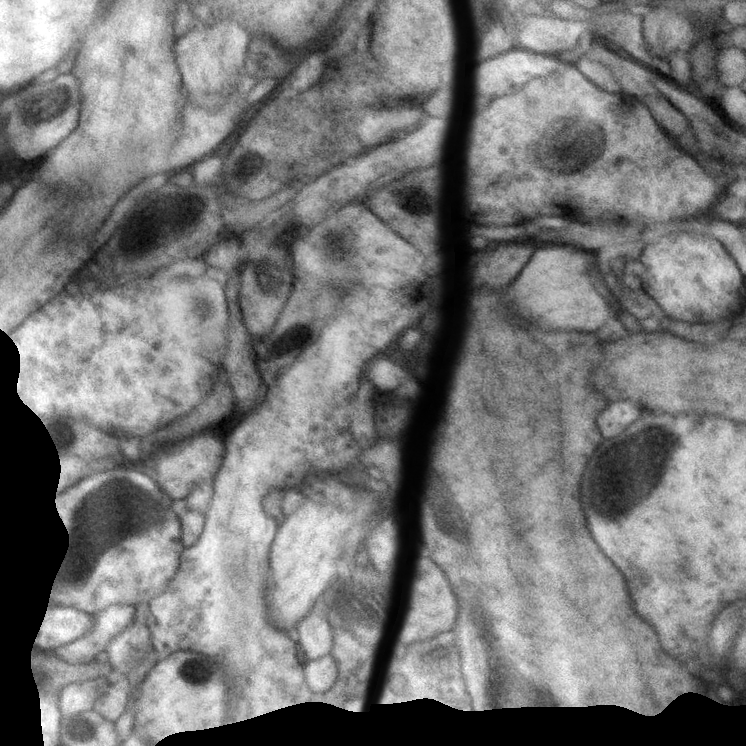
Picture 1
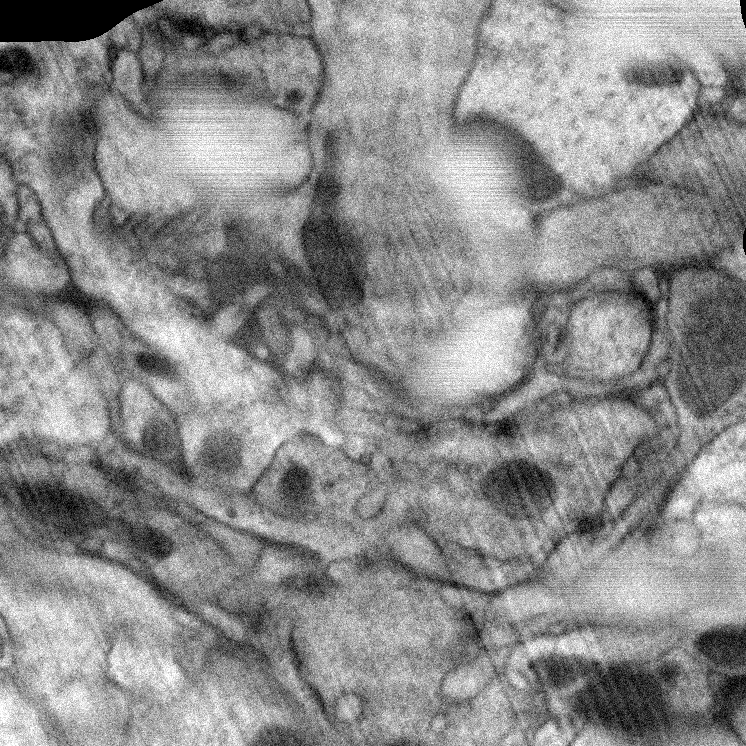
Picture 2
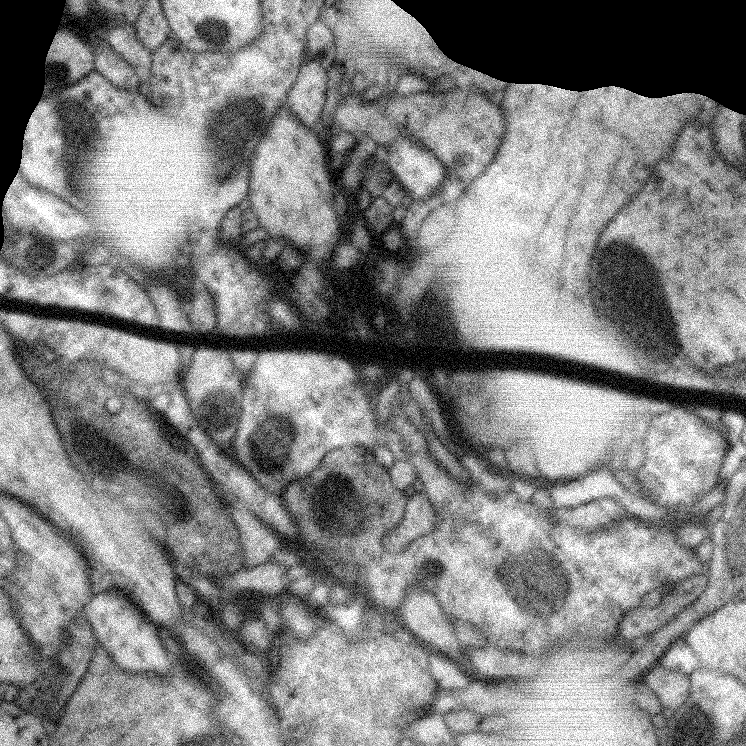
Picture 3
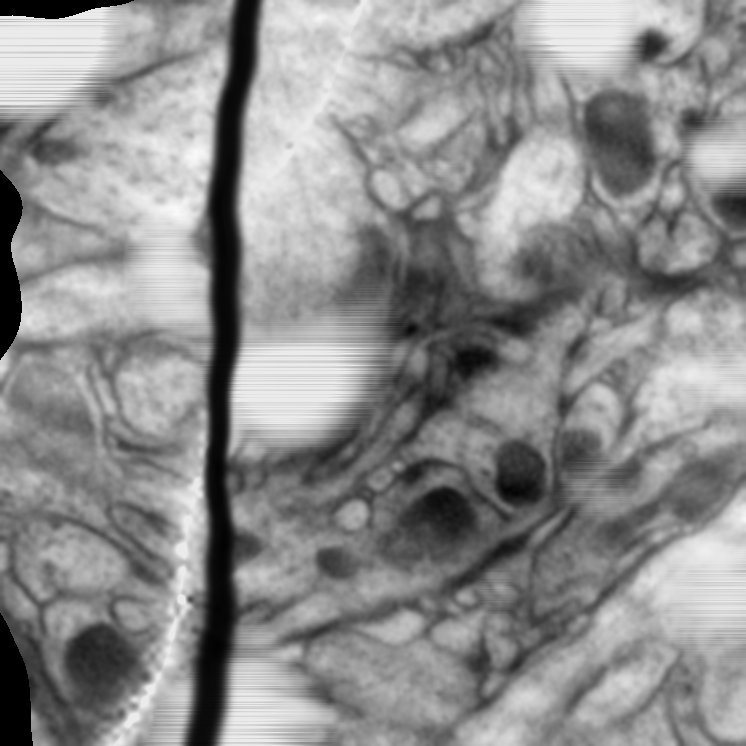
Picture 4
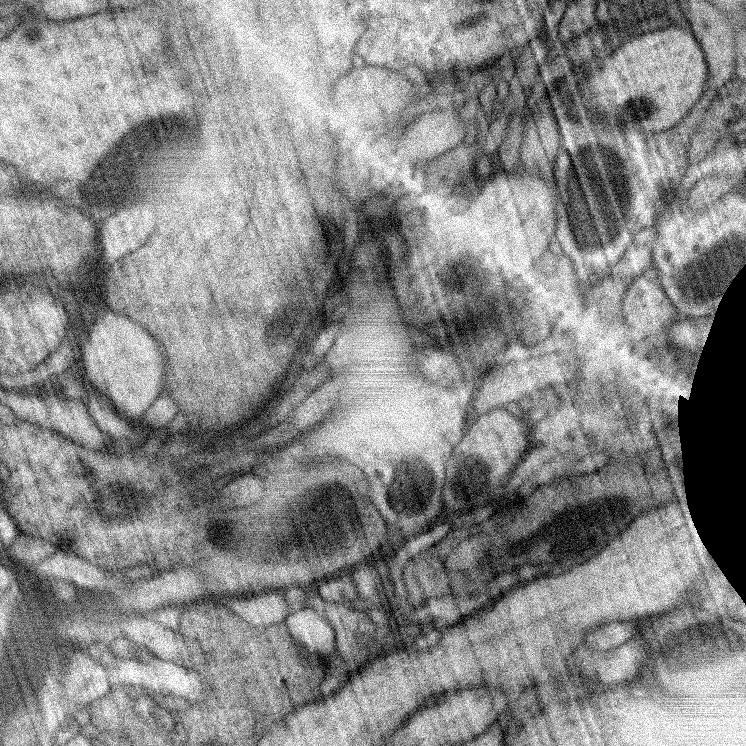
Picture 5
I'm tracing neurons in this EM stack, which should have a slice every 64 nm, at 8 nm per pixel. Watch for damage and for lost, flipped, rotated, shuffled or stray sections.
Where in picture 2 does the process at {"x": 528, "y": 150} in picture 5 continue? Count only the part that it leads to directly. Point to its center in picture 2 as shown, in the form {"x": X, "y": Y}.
{"x": 128, "y": 73}

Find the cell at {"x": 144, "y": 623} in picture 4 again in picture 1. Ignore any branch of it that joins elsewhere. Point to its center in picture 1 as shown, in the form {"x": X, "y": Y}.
{"x": 734, "y": 65}

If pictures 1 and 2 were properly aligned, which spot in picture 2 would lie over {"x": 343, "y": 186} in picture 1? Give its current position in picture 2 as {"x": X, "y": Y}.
{"x": 239, "y": 508}

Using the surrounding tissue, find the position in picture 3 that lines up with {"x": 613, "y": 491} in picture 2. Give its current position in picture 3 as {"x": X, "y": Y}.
{"x": 626, "y": 618}

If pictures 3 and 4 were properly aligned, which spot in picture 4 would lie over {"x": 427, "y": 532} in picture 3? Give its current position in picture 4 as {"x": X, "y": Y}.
{"x": 341, "y": 527}

